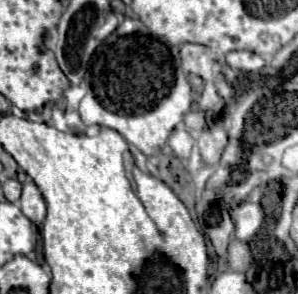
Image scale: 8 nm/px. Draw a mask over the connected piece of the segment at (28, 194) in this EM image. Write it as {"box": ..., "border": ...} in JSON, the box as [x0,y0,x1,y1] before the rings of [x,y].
{"box":[21,181,45,227],"border":[[[33,181],[23,183],[23,195],[21,195],[21,209],[23,213],[39,227],[45,219],[45,199],[41,195],[41,189]]]}

